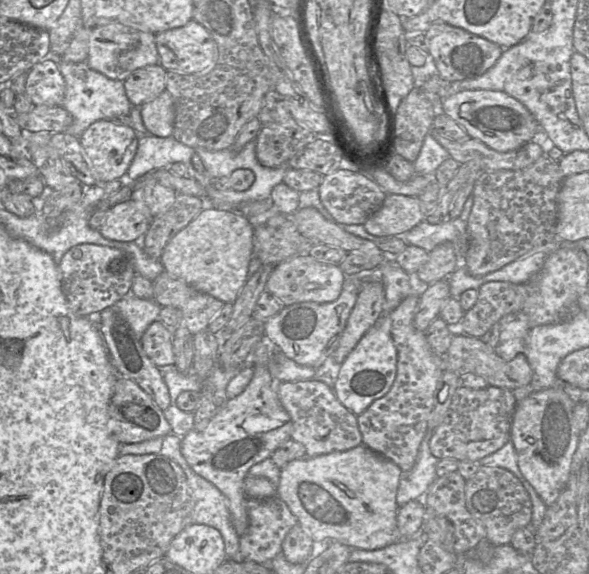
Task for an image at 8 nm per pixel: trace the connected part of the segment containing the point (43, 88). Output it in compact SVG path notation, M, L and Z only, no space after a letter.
M50 53L28 72L25 94L35 106L61 106L65 96L65 80L60 72L61 56Z

